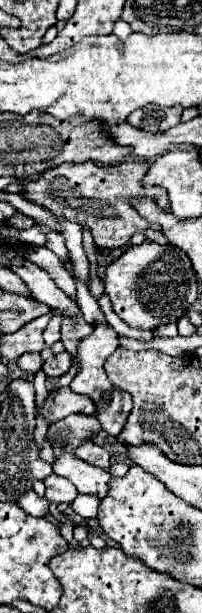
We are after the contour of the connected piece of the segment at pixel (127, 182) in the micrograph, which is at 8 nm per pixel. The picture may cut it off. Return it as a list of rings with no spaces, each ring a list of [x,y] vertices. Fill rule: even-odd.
[[[93,161],[85,163],[63,163],[59,167],[47,169],[39,181],[25,185],[23,197],[69,219],[79,225],[91,229],[95,245],[103,249],[115,249],[129,245],[133,233],[145,229],[159,229],[149,225],[131,205],[127,199],[155,197],[159,207],[169,209],[169,201],[165,189],[161,187],[145,187],[141,179],[145,175],[147,163],[119,163],[119,165],[97,165]]]

